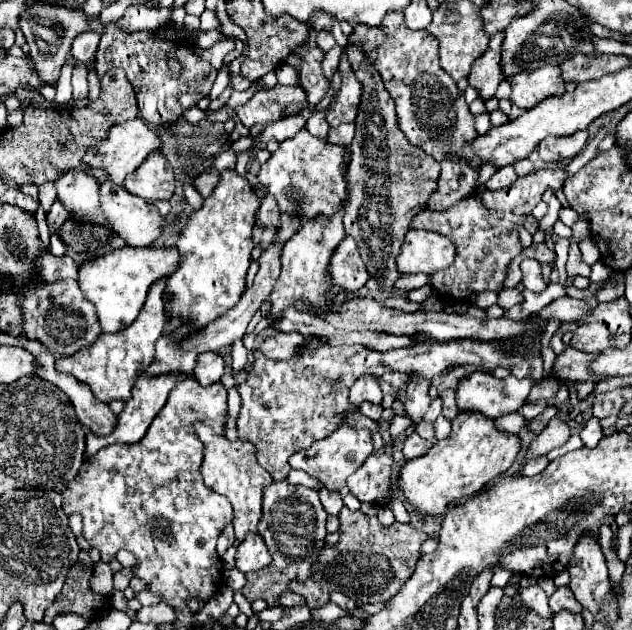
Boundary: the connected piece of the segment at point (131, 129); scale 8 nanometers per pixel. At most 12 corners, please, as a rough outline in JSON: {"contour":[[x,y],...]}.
{"contour":[[143,119],[113,125],[83,163],[123,185],[155,149]]}

